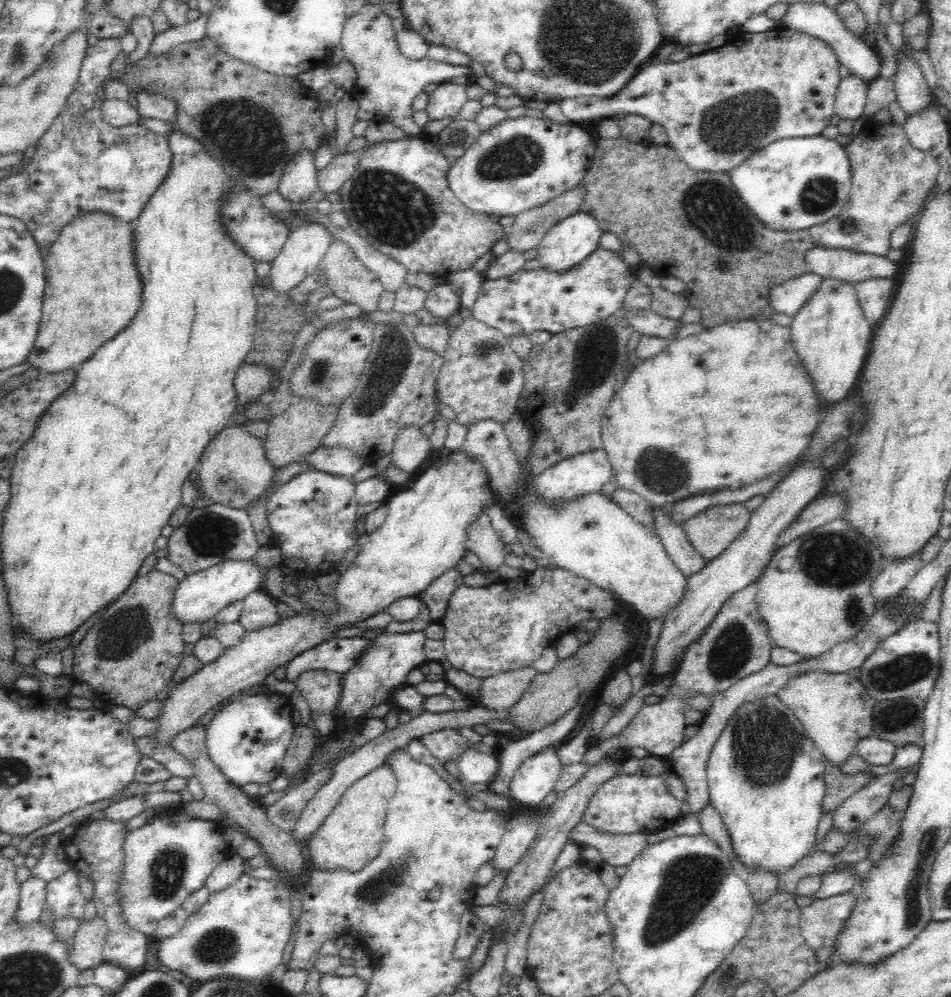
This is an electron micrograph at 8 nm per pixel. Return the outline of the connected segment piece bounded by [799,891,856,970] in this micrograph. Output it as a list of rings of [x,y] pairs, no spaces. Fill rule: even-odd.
[[[848,891],[836,894],[836,896],[816,899],[801,908],[799,927],[801,928],[802,936],[805,938],[806,944],[815,952],[815,960],[822,970],[835,964],[835,957],[837,956],[836,940],[838,940],[840,933],[843,932],[848,918],[852,916],[854,906],[856,906],[856,896],[851,891]]]

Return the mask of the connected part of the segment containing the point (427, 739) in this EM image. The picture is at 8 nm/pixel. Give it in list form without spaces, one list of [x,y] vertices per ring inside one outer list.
[[[450,728],[434,730],[434,732],[418,739],[426,746],[432,756],[442,761],[443,764],[447,760],[456,760],[460,756],[460,752],[472,744]]]

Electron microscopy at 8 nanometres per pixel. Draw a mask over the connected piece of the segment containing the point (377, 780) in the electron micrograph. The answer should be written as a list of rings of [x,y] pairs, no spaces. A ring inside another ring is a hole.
[[[386,764],[351,784],[320,828],[306,840],[310,860],[322,869],[340,867],[356,872],[364,868],[372,858],[376,858],[380,852],[388,801],[395,793],[396,785],[394,773]]]

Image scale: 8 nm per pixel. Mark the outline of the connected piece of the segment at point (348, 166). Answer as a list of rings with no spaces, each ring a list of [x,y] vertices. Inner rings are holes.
[[[359,151],[335,154],[332,162],[324,170],[317,172],[320,196],[334,191],[338,192],[358,170],[358,164],[360,164]]]

